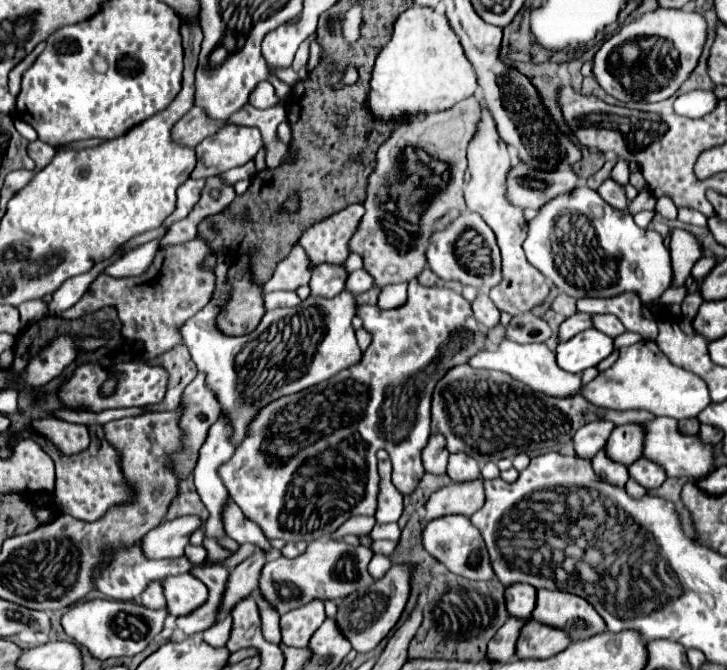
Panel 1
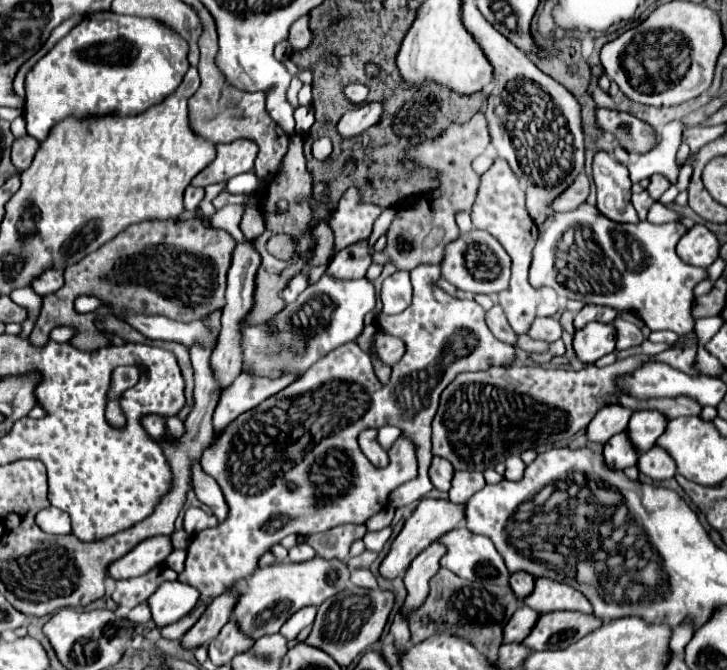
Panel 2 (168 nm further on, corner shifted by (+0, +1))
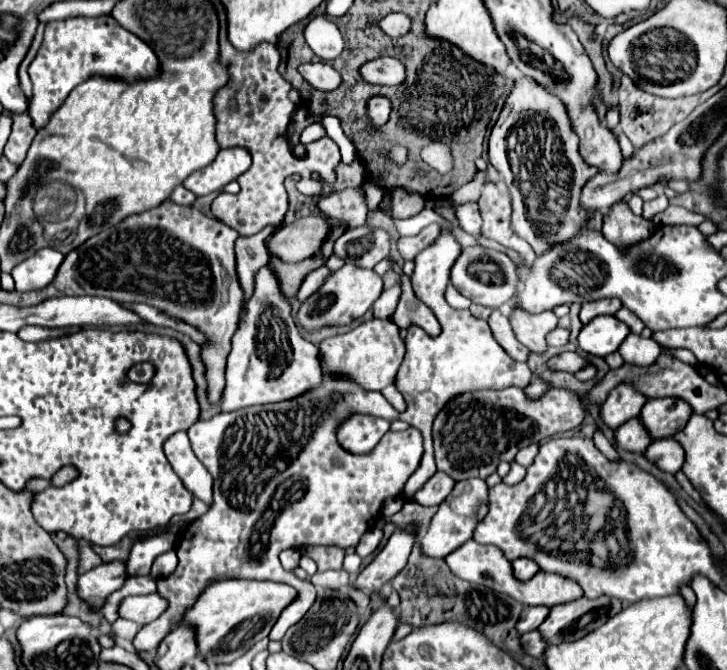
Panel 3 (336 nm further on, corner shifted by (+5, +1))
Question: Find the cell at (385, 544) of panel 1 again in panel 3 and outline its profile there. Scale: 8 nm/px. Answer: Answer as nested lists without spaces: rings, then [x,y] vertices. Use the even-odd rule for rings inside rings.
[[[324,571],[324,573],[314,573],[310,577],[312,585],[314,587],[320,587],[320,589],[340,589],[340,587],[346,587],[350,583],[346,571]]]

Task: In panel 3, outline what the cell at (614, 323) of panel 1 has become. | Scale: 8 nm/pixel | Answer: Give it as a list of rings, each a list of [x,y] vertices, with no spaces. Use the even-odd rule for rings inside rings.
[[[630,335],[618,349],[626,363],[632,365],[650,365],[662,353],[662,347],[654,339],[646,339],[642,335]]]

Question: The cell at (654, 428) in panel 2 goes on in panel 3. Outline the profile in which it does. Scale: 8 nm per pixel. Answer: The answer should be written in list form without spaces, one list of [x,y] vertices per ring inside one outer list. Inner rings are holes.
[[[660,397],[646,401],[640,419],[644,419],[644,425],[648,427],[652,439],[664,439],[684,429],[692,413],[692,407],[684,399]]]

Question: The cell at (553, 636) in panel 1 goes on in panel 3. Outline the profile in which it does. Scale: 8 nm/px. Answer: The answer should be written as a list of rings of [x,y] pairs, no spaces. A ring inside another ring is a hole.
[[[582,595],[576,601],[552,607],[548,619],[538,629],[544,639],[548,639],[548,645],[578,641],[622,609],[624,603],[616,597],[600,595],[596,599],[588,599]]]

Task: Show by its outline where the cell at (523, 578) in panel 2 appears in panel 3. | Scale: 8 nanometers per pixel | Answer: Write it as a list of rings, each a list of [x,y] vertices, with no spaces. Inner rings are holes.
[[[520,557],[520,559],[512,561],[512,567],[514,567],[514,573],[516,573],[516,577],[520,581],[528,581],[528,579],[532,579],[540,571],[536,561],[528,559],[528,557]]]

